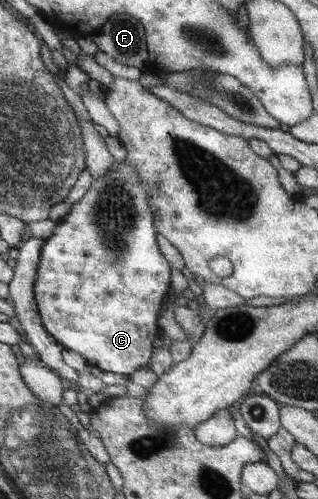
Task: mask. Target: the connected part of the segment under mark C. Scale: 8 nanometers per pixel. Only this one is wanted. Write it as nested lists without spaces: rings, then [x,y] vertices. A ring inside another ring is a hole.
[[[126,159],[93,180],[83,201],[72,205],[66,219],[45,239],[34,283],[44,329],[64,348],[81,354],[91,366],[128,377],[136,370],[148,368],[152,342],[162,334],[157,322],[162,298],[170,290],[172,270],[159,250],[150,192]]]

